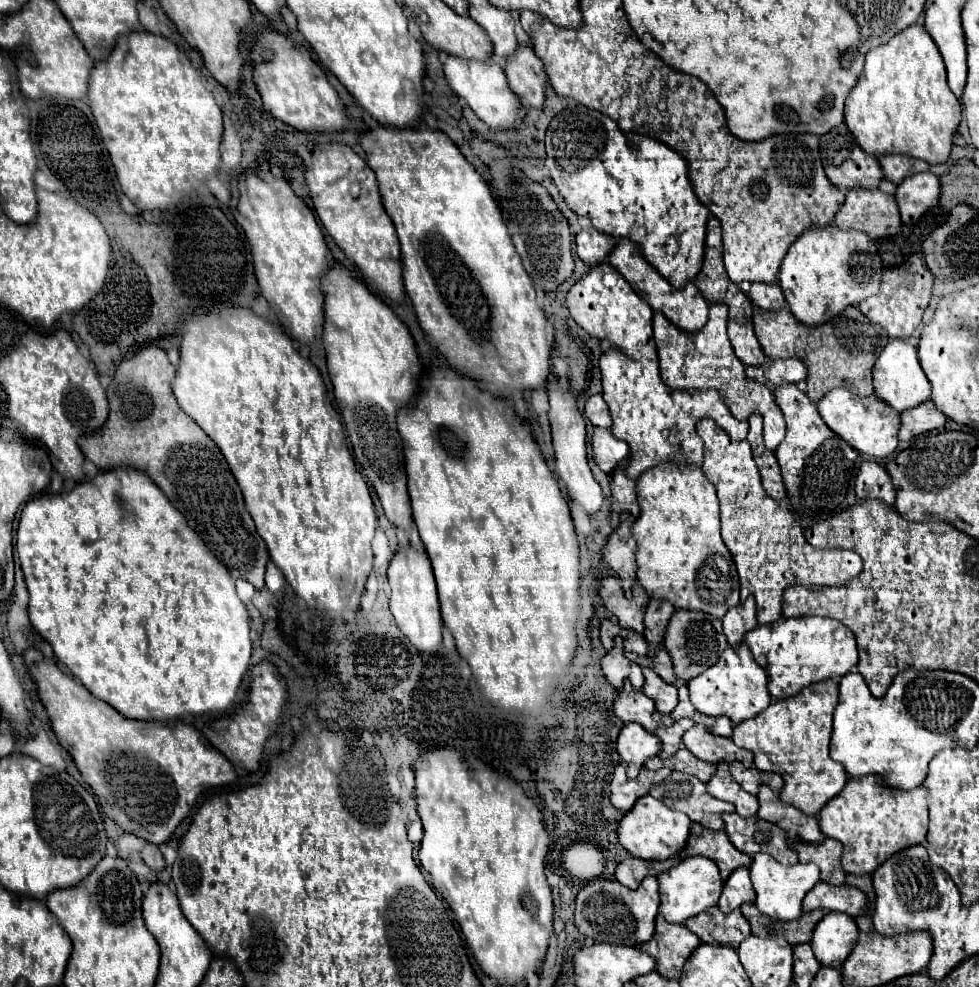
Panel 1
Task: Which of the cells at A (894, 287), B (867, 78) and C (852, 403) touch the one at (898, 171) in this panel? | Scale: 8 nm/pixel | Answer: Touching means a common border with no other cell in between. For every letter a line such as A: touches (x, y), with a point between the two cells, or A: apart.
A: apart
B: touches (906, 155)
C: apart

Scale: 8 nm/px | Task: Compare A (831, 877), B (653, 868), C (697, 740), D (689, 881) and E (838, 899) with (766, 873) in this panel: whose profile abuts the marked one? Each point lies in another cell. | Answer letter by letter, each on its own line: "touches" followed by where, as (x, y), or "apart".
A: touches (815, 864)
B: apart
C: apart
D: apart
E: touches (806, 894)

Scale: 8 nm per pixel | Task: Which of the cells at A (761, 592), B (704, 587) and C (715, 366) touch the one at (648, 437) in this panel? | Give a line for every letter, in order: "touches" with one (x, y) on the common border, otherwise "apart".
A: touches (720, 427)
B: touches (670, 463)
C: touches (699, 389)

